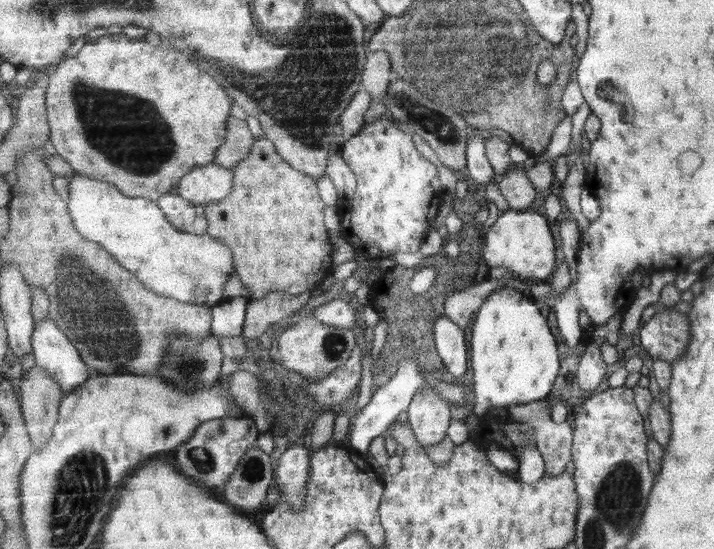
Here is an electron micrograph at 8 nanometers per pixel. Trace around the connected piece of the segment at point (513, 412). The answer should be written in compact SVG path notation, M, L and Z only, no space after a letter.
M548 397L507 409L514 422L533 426L536 444L546 462L546 474L557 476L567 470L569 462L574 462L574 436L571 421L557 424L551 420L552 405Z

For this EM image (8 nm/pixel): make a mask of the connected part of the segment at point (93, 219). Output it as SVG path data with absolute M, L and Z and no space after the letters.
M74 172L74 175L68 178L68 180L70 183L68 184L68 198L66 201L68 205L71 204L71 206L69 206L70 213L71 216L74 217L74 225L78 228L78 231L82 233L83 236L87 236L87 240L98 243L110 254L113 254L113 256L115 256L115 258L119 261L119 264L125 266L129 272L134 273L134 275L138 277L138 279L142 281L147 288L150 288L153 292L159 293L160 295L191 304L201 304L213 307L214 305L218 305L219 303L227 300L223 297L223 284L227 284L229 276L231 276L233 272L236 272L234 253L231 251L231 248L227 247L227 245L223 244L223 242L217 241L217 239L210 236L209 233L189 234L188 232L181 232L178 228L175 228L169 220L167 220L163 209L158 205L157 201L148 198L135 198L127 196L126 193L121 192L117 186L110 184L109 182L93 180L93 178L83 176L76 172Z

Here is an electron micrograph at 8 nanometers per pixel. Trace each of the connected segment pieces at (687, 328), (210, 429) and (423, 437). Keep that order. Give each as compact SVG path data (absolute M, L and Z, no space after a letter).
M673 307L665 308L664 311L655 314L649 321L643 323L640 328L641 348L651 358L660 358L673 363L686 353L691 342L691 321L688 313L678 312Z
M227 416L208 420L200 424L193 438L183 443L179 448L179 454L177 454L179 468L187 478L193 480L200 487L221 490L221 488L215 488L215 486L226 486L228 484L243 456L252 446L255 446L260 433L256 422L246 416Z
M421 390L414 395L408 408L407 422L424 446L442 443L451 424L450 402L433 390Z

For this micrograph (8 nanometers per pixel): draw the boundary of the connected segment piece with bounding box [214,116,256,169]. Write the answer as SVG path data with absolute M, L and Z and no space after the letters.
M231 116L227 120L227 142L218 149L214 164L234 169L249 156L255 142L255 136L251 134L247 122Z

